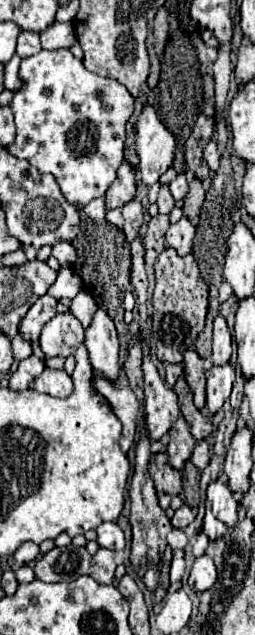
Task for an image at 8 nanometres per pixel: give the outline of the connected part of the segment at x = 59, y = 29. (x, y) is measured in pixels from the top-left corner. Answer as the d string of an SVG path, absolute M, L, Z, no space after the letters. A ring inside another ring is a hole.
M53 22L47 30L41 32L41 46L45 50L71 48L75 42L77 42L77 36L71 22Z

